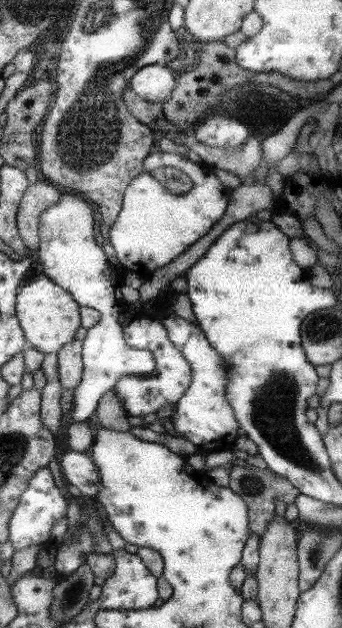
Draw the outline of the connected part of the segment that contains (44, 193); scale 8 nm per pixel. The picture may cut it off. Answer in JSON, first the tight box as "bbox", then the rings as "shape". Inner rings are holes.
{"bbox":[18,176,63,250],"shape":[[[43,176],[27,192],[18,215],[21,234],[30,250],[40,250],[42,243],[41,220],[44,213],[63,199],[63,191],[52,185]]]}

